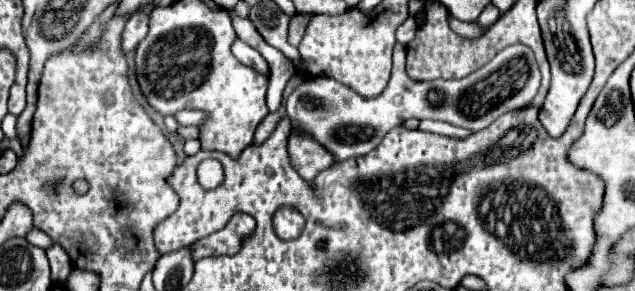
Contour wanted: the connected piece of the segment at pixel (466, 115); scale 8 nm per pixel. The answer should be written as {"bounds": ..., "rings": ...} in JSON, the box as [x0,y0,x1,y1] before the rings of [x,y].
{"bounds":[286,44,540,160],"rings":[[[395,44],[392,53],[392,76],[382,94],[374,98],[364,98],[334,78],[314,76],[306,78],[300,86],[292,90],[286,100],[286,112],[292,120],[294,130],[300,128],[314,134],[320,144],[332,150],[336,160],[346,160],[364,156],[374,150],[392,128],[400,126],[408,118],[422,120],[420,130],[452,138],[466,138],[472,132],[490,126],[498,116],[506,114],[508,110],[526,108],[532,96],[536,96],[538,88],[540,70],[534,52],[528,46],[504,48],[486,66],[462,80],[416,82],[406,74],[406,47]]]}

